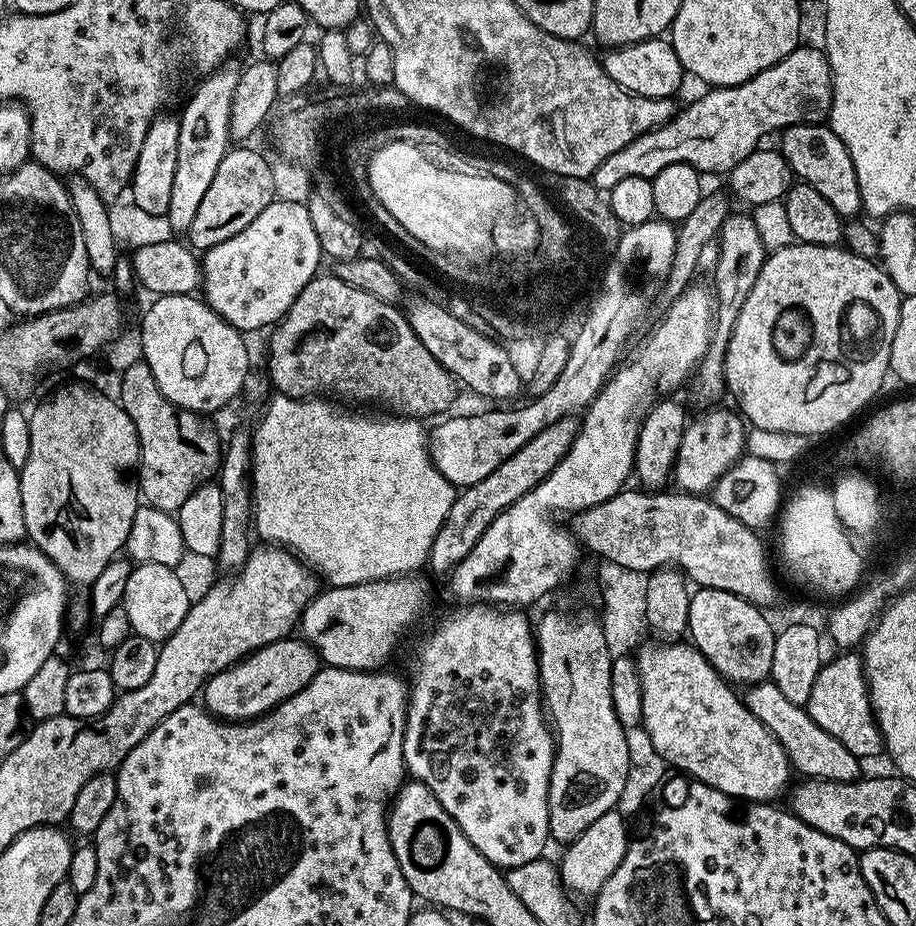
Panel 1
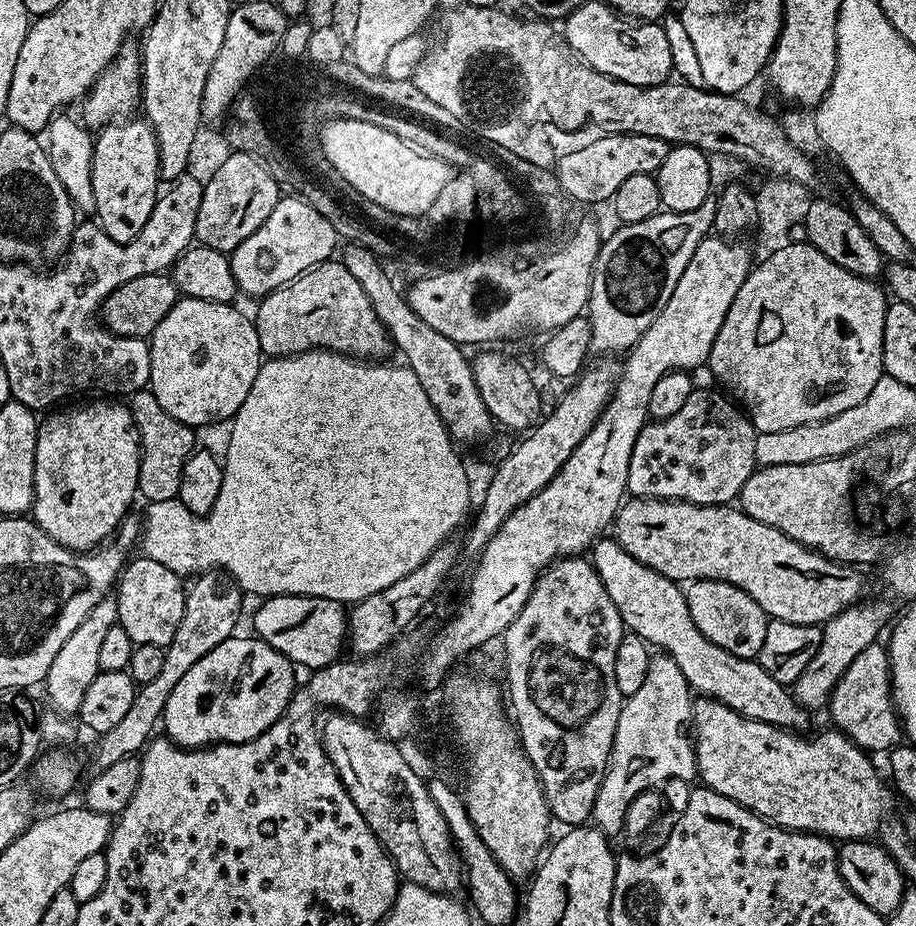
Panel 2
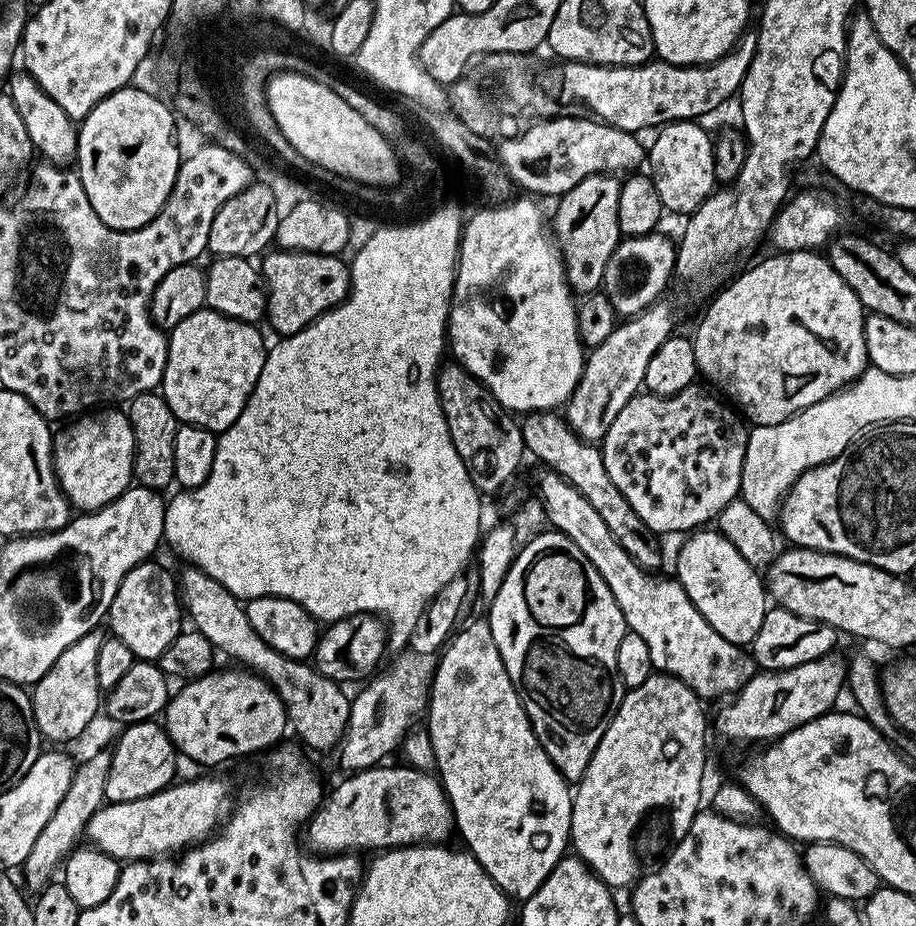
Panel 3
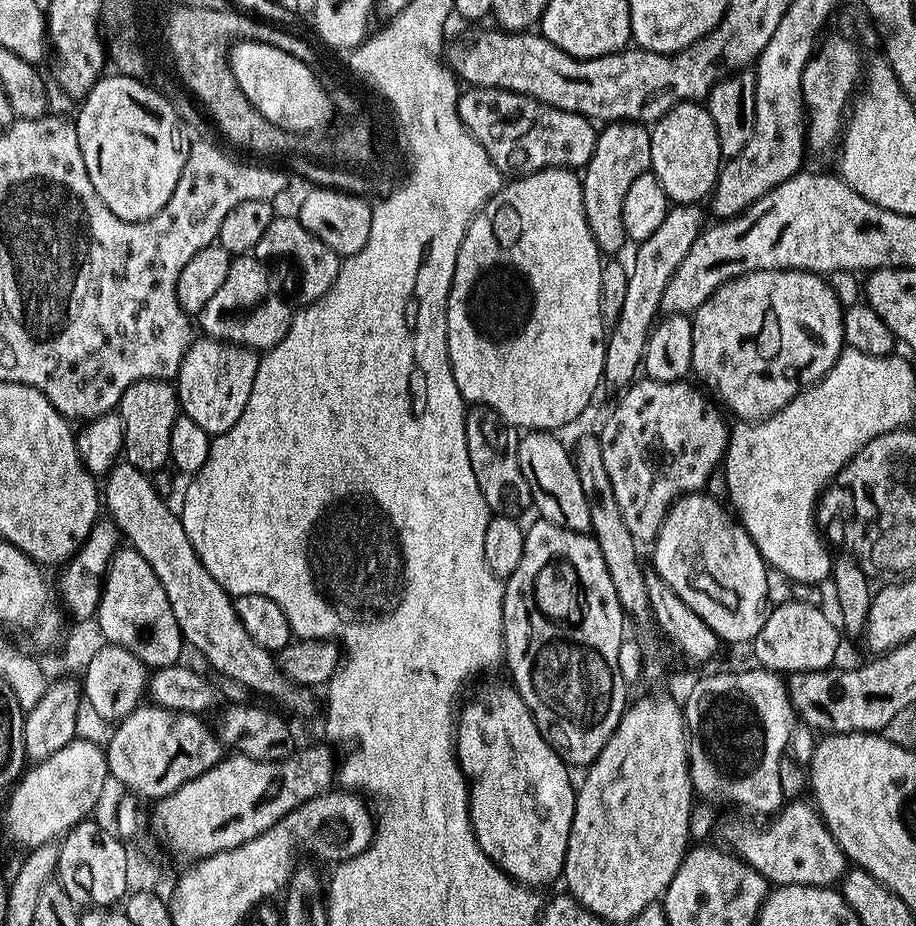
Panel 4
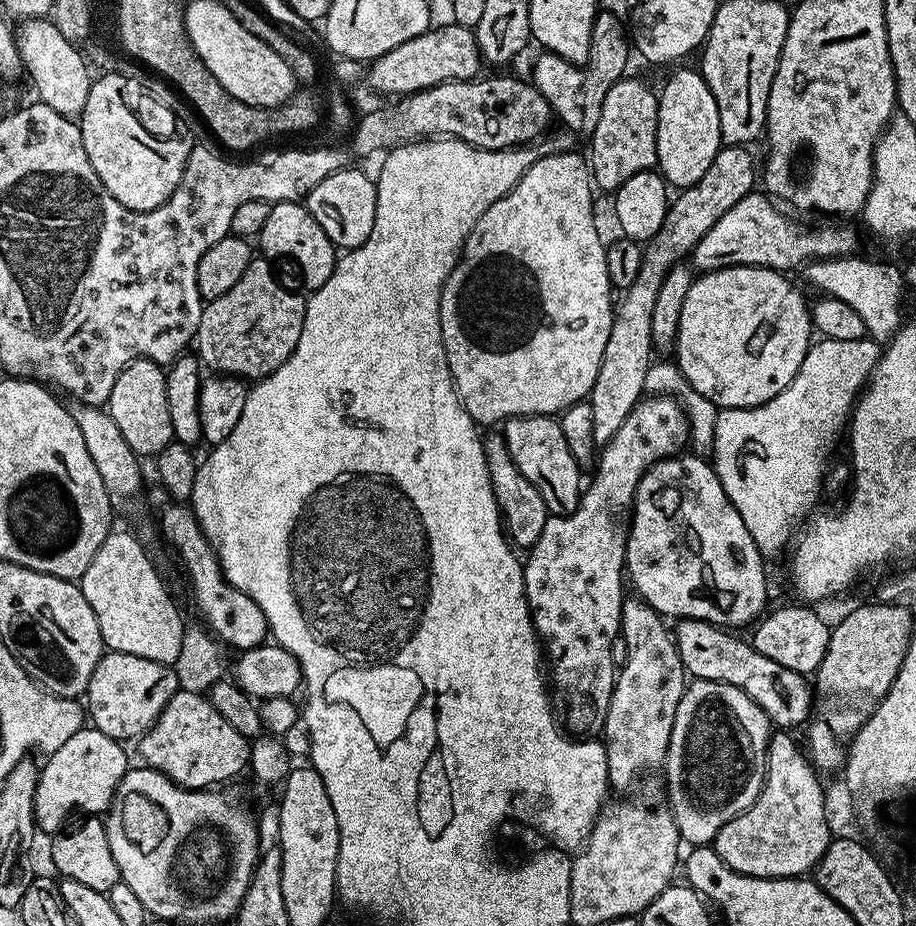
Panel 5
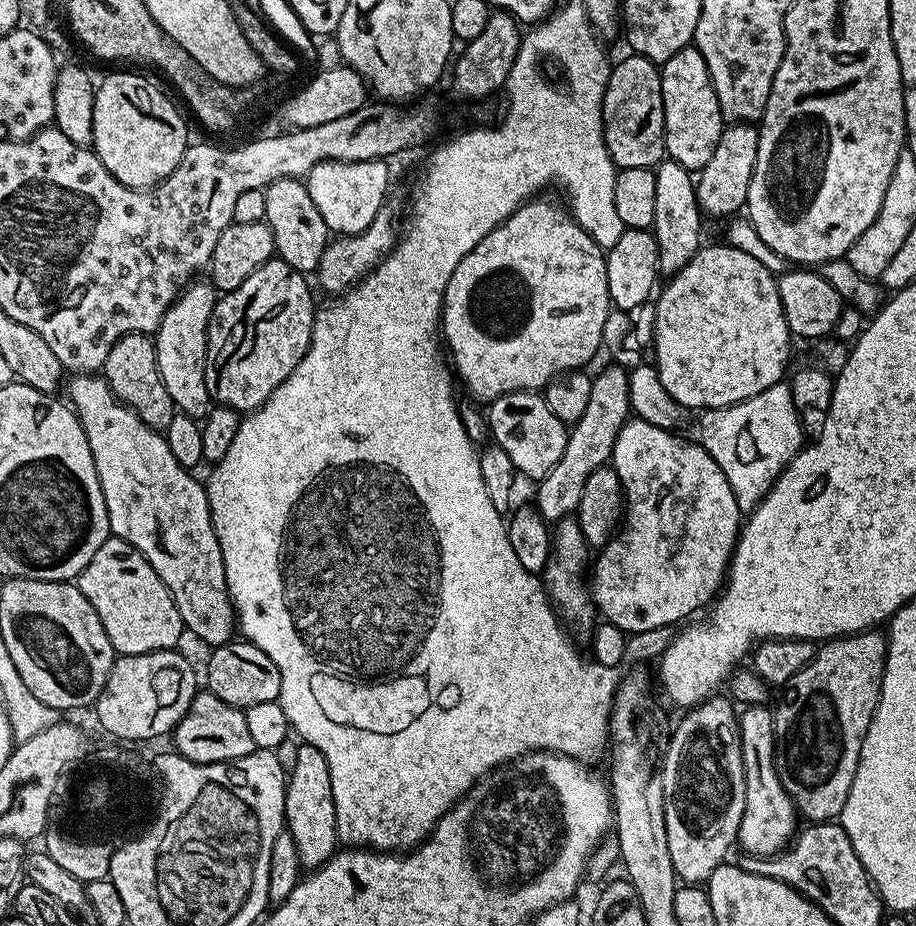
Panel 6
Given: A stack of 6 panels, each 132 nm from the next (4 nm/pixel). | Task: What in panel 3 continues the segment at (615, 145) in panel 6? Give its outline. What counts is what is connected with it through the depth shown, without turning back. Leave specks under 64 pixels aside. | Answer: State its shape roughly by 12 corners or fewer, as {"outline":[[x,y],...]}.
{"outline":[[616,174],[559,197],[554,236],[577,293],[621,242]]}

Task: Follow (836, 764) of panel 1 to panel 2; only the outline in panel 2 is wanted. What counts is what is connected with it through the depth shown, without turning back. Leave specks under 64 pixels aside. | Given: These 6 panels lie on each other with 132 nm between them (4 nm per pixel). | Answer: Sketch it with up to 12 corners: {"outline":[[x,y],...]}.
{"outline":[[614,538],[590,563],[625,629],[693,693],[804,730],[809,709],[759,659],[714,646],[677,581]]}

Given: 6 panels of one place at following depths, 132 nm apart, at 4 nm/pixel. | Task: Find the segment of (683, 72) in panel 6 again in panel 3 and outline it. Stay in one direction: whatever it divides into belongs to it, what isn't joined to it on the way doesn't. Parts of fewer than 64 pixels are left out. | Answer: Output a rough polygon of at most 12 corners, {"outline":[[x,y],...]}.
{"outline":[[675,120],[646,168],[665,213],[690,214],[717,187],[713,137]]}

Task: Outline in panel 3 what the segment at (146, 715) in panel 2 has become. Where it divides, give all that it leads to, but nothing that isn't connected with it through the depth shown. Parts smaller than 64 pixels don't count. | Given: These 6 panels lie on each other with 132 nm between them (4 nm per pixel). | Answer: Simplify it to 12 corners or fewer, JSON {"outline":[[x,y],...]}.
{"outline":[[111,751],[75,765],[70,790],[22,865],[23,887],[53,883],[106,801]]}

